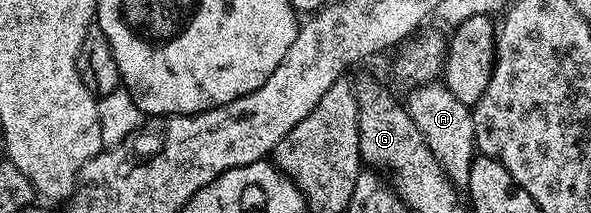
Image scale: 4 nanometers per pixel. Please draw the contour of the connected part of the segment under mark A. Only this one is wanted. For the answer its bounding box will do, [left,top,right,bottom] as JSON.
[407,81,478,188]

